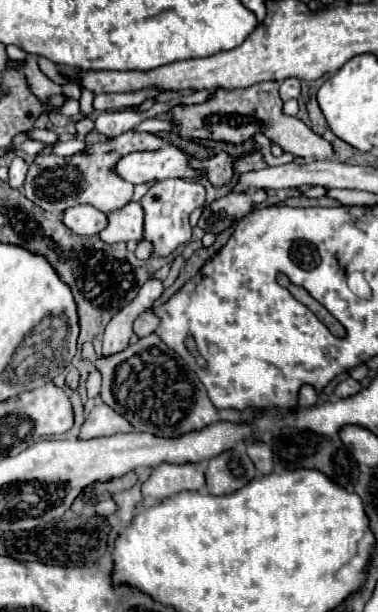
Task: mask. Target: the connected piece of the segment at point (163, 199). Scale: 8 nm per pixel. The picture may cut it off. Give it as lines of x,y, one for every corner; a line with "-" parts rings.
163,179
163,181
155,181
149,191
141,197
141,207
145,213
145,229
143,229
143,237
149,239
153,243
155,255
169,255
171,251
175,251
179,245
185,245
191,239
191,225
189,225
189,213
201,205
205,205
205,189
203,185
189,181
185,183
183,179

